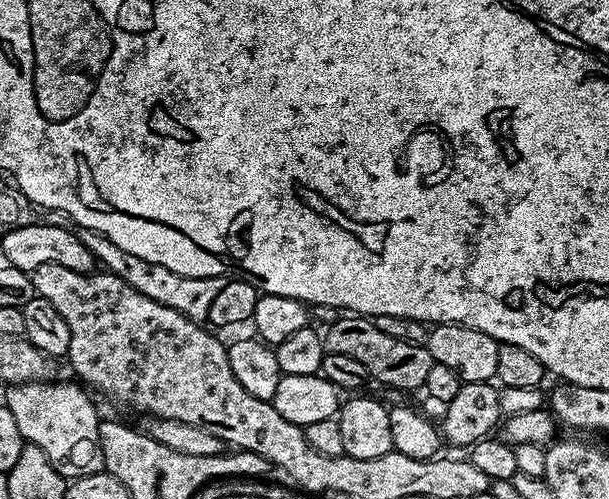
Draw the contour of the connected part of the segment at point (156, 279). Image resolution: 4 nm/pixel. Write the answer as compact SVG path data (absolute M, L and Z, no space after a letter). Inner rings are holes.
M75 226L73 228L76 241L85 245L94 255L95 260L110 274L128 281L136 293L144 293L144 297L152 297L152 301L160 301L160 305L168 305L168 309L176 309L176 313L184 313L194 323L205 324L208 320L208 309L212 309L212 301L224 290L228 282L227 276L188 277L180 273L172 273L172 269L164 269L164 265L156 265L156 261L144 261L144 257L136 257L128 253L128 249L120 249L108 237L96 233L96 229Z

